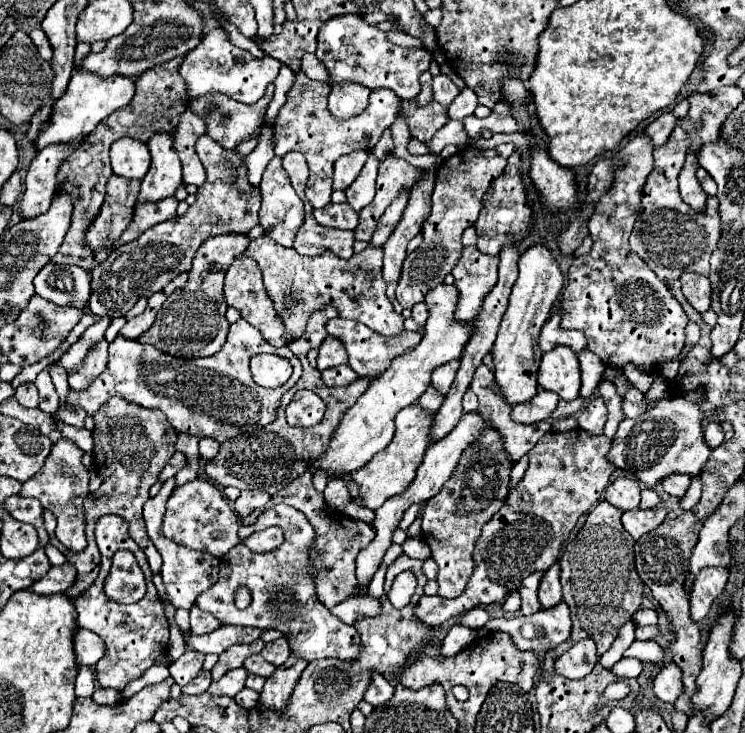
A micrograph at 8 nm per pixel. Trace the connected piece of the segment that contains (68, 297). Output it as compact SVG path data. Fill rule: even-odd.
M49 262L33 280L35 294L59 306L83 308L89 300L89 272L79 266L61 266Z

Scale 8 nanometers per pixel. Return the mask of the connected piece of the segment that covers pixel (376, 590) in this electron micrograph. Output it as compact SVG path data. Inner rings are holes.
M305 472L303 476L295 478L287 488L283 488L279 494L275 494L271 498L271 502L268 502L263 508L258 508L253 511L249 516L241 519L242 525L248 526L253 524L258 516L267 508L271 508L273 504L277 502L283 502L283 504L289 504L297 510L301 510L307 520L313 524L315 532L317 532L317 538L315 538L315 546L313 546L313 552L311 552L311 560L313 560L313 566L315 566L315 572L313 572L313 580L315 580L315 586L317 586L317 598L327 606L327 608L333 608L337 606L339 602L343 602L345 598L349 596L373 596L373 598L381 598L383 596L383 582L385 582L385 570L387 566L397 558L397 554L401 554L401 546L399 544L391 544L389 550L385 552L385 558L381 562L381 566L377 568L377 572L373 574L373 578L369 580L369 584L365 588L359 586L357 582L357 574L355 574L355 562L357 562L357 554L367 548L367 544L375 538L375 530L373 526L367 526L365 522L355 522L351 518L347 518L345 514L339 514L337 510L333 512L325 500L323 500L323 494L317 492L311 484L311 472Z

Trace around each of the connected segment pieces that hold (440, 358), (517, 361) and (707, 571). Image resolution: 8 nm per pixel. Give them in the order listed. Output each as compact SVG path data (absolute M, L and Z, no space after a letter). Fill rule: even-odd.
M447 284L435 286L425 296L429 318L425 322L425 334L423 334L421 342L413 350L401 354L401 358L393 358L391 366L369 384L369 388L355 402L355 406L345 412L341 426L333 432L329 448L325 450L325 454L321 458L311 462L311 468L323 468L329 472L329 476L351 474L359 466L365 466L371 460L373 452L381 452L383 448L387 448L387 444L395 432L395 422L393 422L395 414L399 410L403 410L405 406L411 406L425 392L425 388L431 384L431 372L437 366L461 358L461 354L473 334L473 332L465 332L465 324L455 320L457 298L459 298L459 294L453 284L451 286L447 286Z
M535 244L527 248L519 258L519 278L513 284L509 306L507 312L503 314L497 340L491 350L495 362L495 380L509 404L527 402L539 392L537 368L543 352L537 346L537 338L561 290L563 290L563 272L559 268L559 260L555 258L555 254L545 244Z
M709 566L699 572L691 592L693 622L701 622L709 614L713 600L723 592L727 584L727 576L729 576L727 568L721 568L721 566Z

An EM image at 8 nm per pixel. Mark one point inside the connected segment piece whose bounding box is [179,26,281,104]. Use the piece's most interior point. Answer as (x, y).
(210, 67)

